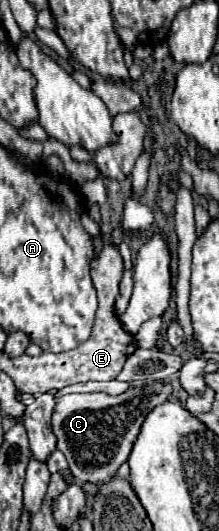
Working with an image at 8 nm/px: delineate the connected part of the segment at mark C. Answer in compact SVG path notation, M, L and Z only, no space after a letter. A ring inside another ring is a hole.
M154 381L148 385L136 385L130 387L128 391L124 391L122 395L108 395L108 393L82 393L82 395L66 395L66 397L58 397L56 407L54 407L54 415L52 415L52 429L58 437L58 449L66 455L68 463L70 463L70 471L74 475L74 479L78 479L80 483L102 483L102 481L110 481L110 477L116 475L118 467L128 459L132 445L140 433L140 427L144 423L144 419L148 417L148 413L166 403L172 395L172 385L170 383L162 383L162 381Z

